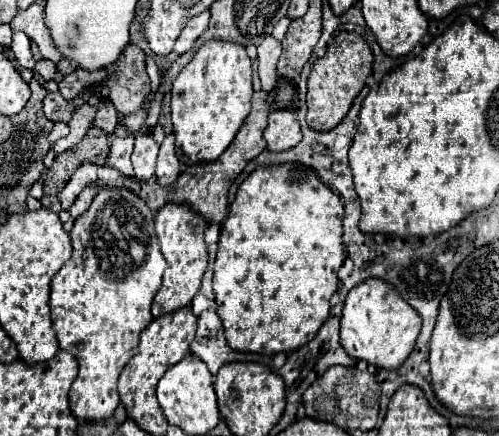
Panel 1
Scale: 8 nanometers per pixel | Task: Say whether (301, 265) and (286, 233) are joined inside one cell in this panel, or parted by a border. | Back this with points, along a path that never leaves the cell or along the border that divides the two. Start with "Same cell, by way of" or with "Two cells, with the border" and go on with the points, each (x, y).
Same cell, by way of (292, 250)

